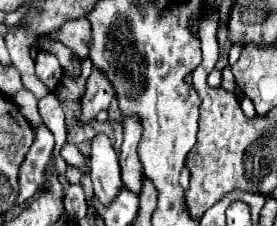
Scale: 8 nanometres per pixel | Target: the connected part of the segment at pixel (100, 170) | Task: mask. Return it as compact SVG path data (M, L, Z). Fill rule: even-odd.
M97 133L91 141L91 179L95 195L101 203L109 203L121 189L119 159L113 151L113 143L105 133Z

